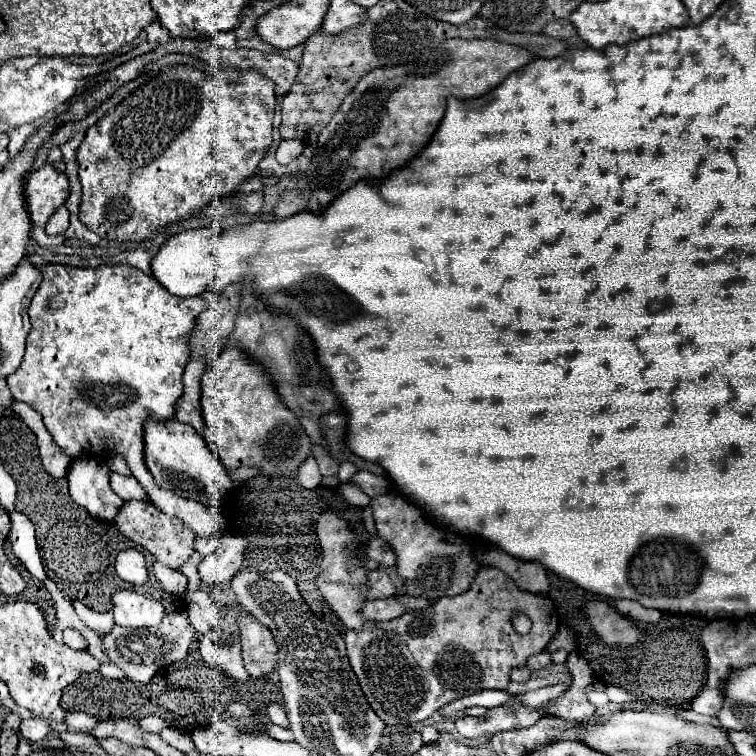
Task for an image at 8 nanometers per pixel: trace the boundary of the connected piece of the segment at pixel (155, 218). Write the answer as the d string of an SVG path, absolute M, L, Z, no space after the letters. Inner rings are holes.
M168 67L160 71L158 77L148 79L134 95L130 95L122 105L112 109L102 121L98 121L94 127L90 127L84 135L82 145L78 147L78 163L80 163L80 183L82 183L82 205L80 205L80 221L94 233L98 233L104 239L110 241L144 241L152 239L160 229L166 229L168 225L180 223L182 219L196 217L202 209L210 207L214 199L222 199L234 191L238 191L248 179L254 177L258 163L268 153L272 145L272 117L274 117L276 97L274 97L274 85L270 79L262 77L256 71L236 71L236 69L224 69L216 71L212 75L202 73L194 67Z

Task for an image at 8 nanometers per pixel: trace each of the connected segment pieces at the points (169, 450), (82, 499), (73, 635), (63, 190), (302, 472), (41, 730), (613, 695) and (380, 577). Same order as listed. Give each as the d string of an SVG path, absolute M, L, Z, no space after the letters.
M152 421L144 427L146 443L146 467L162 489L170 489L180 497L200 501L208 507L218 507L232 491L232 481L220 465L218 457L208 449L206 441L186 423L172 421Z
M76 459L66 475L72 499L90 515L106 521L112 521L124 505L108 483L110 473L104 459Z
M64 629L64 643L68 645L68 647L76 649L76 651L88 647L86 639L82 637L82 633L78 633L78 631L74 631L74 629Z
M46 165L38 171L32 171L26 179L26 205L32 217L32 223L44 227L46 221L54 215L58 207L70 197L70 181L66 173L56 171L52 165Z
M308 457L296 471L298 475L298 483L300 487L304 489L314 489L320 485L320 471L318 471L318 465L316 465L316 459L314 457Z
M32 717L32 719L24 719L22 725L20 725L20 733L24 735L24 739L36 743L36 741L42 741L48 733L52 731L50 723L46 719L40 719L40 717Z
M616 685L606 687L606 693L608 693L608 697L610 697L612 701L616 701L616 703L638 703L638 699L636 699L632 693L628 693L628 691L624 691L624 689L616 687Z
M373 570L368 573L368 585L370 585L370 599L386 599L396 595L398 589L390 575L383 571Z

